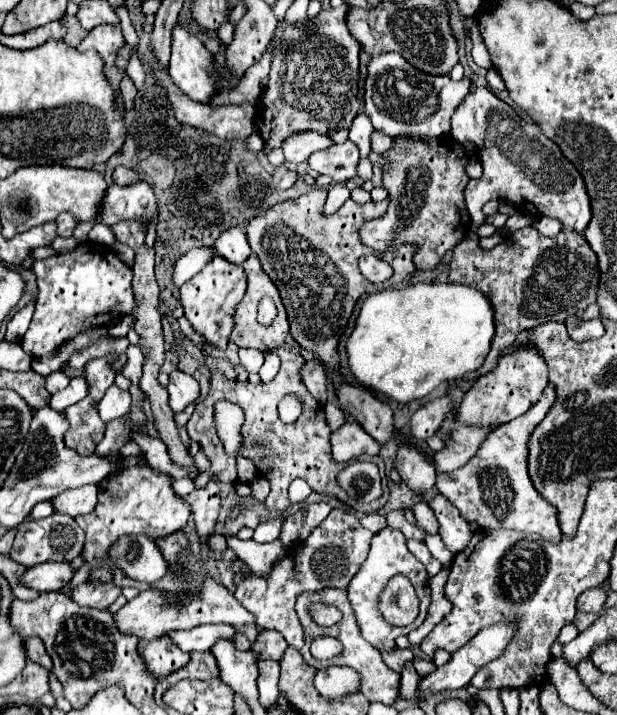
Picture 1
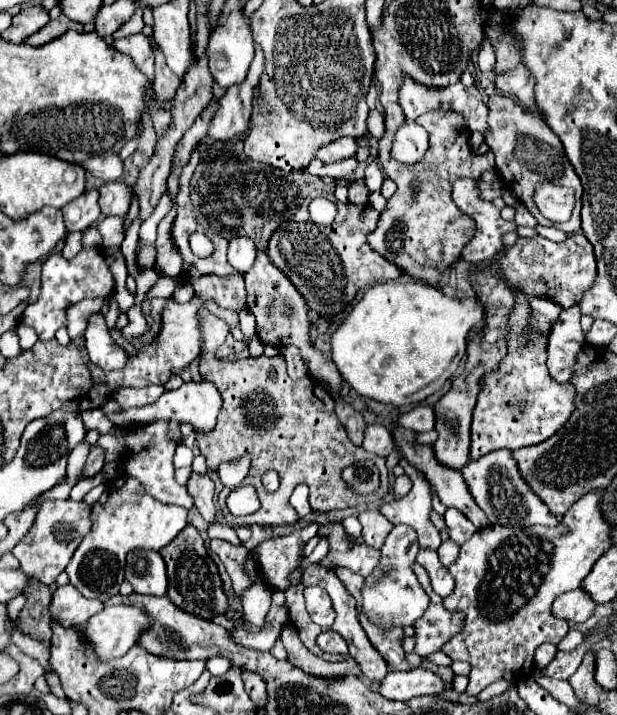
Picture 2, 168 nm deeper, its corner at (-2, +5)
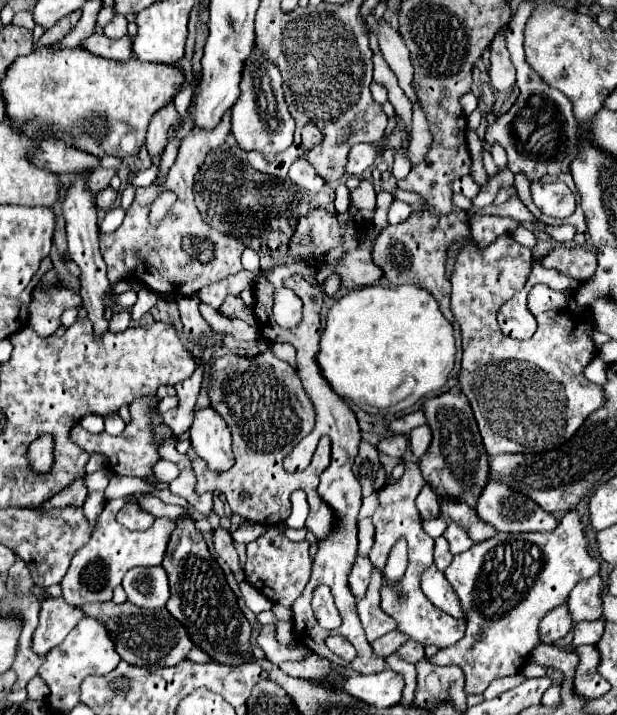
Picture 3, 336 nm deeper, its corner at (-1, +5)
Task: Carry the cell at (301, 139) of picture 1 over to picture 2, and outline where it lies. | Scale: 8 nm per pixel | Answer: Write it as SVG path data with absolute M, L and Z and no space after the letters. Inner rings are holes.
M343 137L335 143L329 143L325 147L319 149L317 157L323 159L325 163L337 163L341 159L349 159L349 157L355 157L355 151L357 151L357 143L353 137Z

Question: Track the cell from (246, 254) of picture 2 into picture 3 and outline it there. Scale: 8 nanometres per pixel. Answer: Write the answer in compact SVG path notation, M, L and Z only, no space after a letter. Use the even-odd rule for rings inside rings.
M246 247L246 249L242 251L242 267L244 267L246 271L258 271L258 269L260 269L260 267L258 267L258 255L256 255L254 249Z

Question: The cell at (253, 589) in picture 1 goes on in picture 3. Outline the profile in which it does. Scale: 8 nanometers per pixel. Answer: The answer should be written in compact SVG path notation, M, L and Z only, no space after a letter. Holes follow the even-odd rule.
M360 555L356 557L348 579L349 588L356 599L364 597L374 569L376 569L376 565L368 557L360 557Z

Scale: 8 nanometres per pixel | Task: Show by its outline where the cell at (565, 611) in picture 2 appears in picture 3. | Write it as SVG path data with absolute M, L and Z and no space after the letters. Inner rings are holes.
M562 603L562 605L554 607L552 611L548 611L548 615L542 619L540 635L542 635L544 643L556 643L572 627L574 627L574 619L572 619L572 615L568 611L568 603Z

